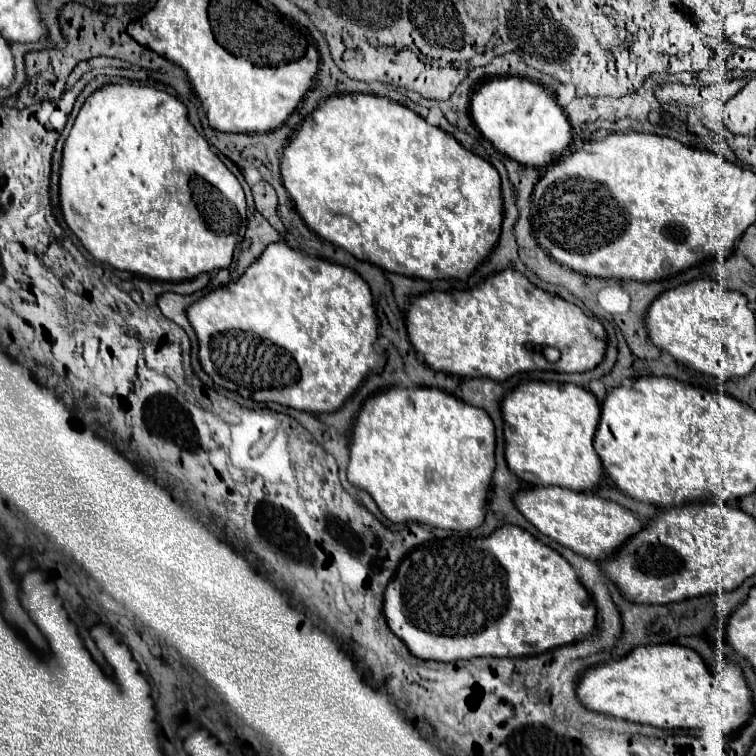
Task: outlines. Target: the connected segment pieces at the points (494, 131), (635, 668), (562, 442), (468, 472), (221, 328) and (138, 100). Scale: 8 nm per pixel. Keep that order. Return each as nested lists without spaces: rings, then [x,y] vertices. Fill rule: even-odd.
[[[490,78],[472,94],[470,116],[498,152],[524,166],[542,168],[552,164],[572,140],[572,128],[564,110],[556,104],[554,96],[546,94],[540,84],[528,78]]]
[[[658,644],[658,646],[640,646],[640,648],[634,648],[624,658],[608,660],[608,662],[602,662],[602,664],[588,666],[580,674],[580,678],[576,682],[576,696],[578,696],[578,700],[582,702],[584,708],[588,708],[590,712],[596,712],[596,714],[604,714],[604,716],[612,716],[612,718],[622,718],[622,720],[638,722],[638,724],[650,724],[650,726],[656,726],[656,728],[714,728],[718,732],[728,734],[728,732],[734,732],[740,726],[744,726],[750,720],[752,712],[754,712],[750,688],[748,688],[744,676],[742,676],[742,684],[740,682],[736,682],[736,684],[732,682],[730,686],[732,688],[728,688],[728,682],[726,682],[724,702],[732,702],[732,706],[736,706],[734,702],[740,702],[742,710],[740,710],[740,714],[734,714],[734,712],[732,714],[724,714],[724,720],[722,720],[722,716],[718,716],[714,712],[716,704],[710,698],[712,674],[708,672],[708,668],[702,662],[702,658],[692,648],[686,648],[686,646]]]
[[[522,382],[500,402],[504,418],[504,458],[518,480],[530,486],[562,486],[588,492],[602,480],[602,464],[592,440],[600,406],[592,392],[576,384]]]
[[[388,388],[360,408],[352,440],[348,480],[366,490],[380,512],[392,522],[420,522],[444,530],[474,530],[484,522],[486,494],[494,472],[494,424],[490,416],[438,388]]]
[[[274,242],[270,244],[256,262],[252,262],[246,272],[226,284],[220,286],[212,292],[208,292],[206,296],[202,296],[198,302],[194,302],[188,308],[188,322],[192,324],[196,338],[198,338],[198,360],[202,370],[212,378],[212,382],[220,388],[226,388],[230,392],[238,392],[242,398],[254,400],[254,402],[278,402],[282,406],[290,406],[296,410],[304,410],[304,412],[312,412],[312,414],[320,414],[320,412],[336,412],[344,400],[360,386],[360,382],[370,374],[370,372],[382,372],[382,366],[386,362],[384,354],[378,354],[374,344],[376,344],[376,312],[374,312],[374,302],[372,302],[372,292],[370,286],[350,268],[346,266],[338,266],[320,258],[310,258],[304,256],[292,248],[288,248],[284,242]]]
[[[106,84],[92,92],[84,106],[80,108],[76,122],[72,126],[70,136],[64,142],[62,150],[62,162],[60,162],[60,210],[68,224],[68,228],[76,234],[76,238],[82,242],[82,246],[104,264],[110,264],[112,268],[134,272],[148,276],[152,280],[190,280],[196,278],[202,272],[214,272],[220,268],[226,268],[232,262],[232,254],[236,244],[242,240],[246,232],[246,198],[240,182],[236,176],[224,166],[224,162],[210,150],[208,142],[194,130],[194,126],[186,118],[186,106],[152,86],[136,86],[136,84]]]

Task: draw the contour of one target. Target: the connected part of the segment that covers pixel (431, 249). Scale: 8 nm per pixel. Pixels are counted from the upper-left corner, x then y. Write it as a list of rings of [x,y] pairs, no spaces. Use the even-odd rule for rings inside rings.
[[[340,94],[320,102],[288,140],[280,174],[310,230],[386,272],[424,280],[466,280],[500,236],[502,196],[496,168],[462,148],[442,128],[430,126],[410,108],[382,96]]]

